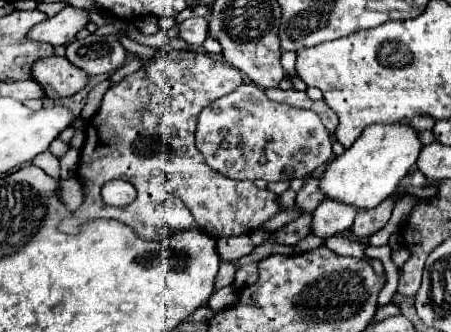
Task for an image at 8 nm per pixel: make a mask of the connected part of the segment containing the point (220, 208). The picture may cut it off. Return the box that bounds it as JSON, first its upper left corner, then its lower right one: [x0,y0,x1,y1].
[59,50,283,240]

